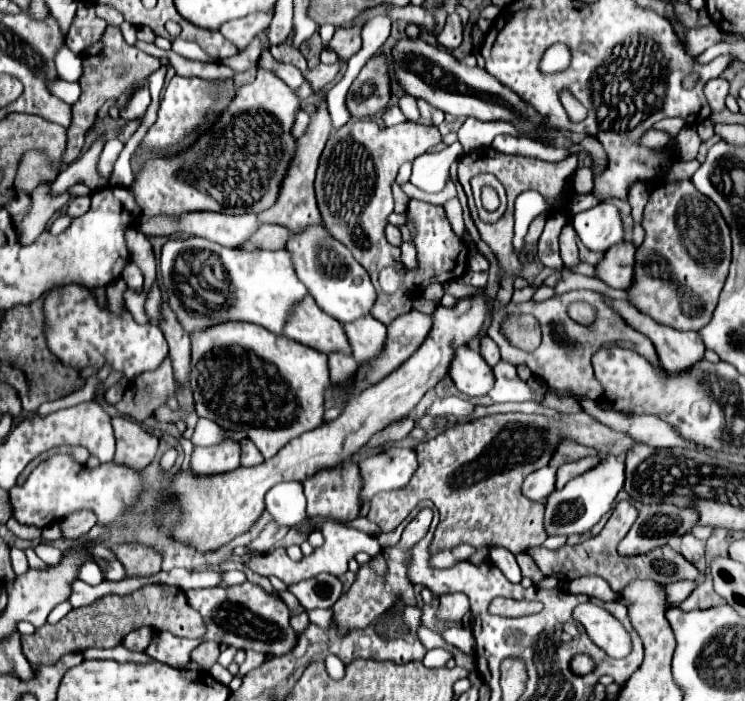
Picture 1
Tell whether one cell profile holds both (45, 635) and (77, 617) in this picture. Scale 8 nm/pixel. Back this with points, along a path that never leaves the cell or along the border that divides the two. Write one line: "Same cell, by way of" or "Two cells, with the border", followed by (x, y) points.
Same cell, by way of (62, 625)

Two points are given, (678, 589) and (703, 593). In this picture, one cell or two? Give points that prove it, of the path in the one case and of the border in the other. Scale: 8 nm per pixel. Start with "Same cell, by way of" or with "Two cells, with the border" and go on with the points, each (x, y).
Two cells, with the border (679, 607), (694, 591), (694, 588), (698, 586), (698, 581)

